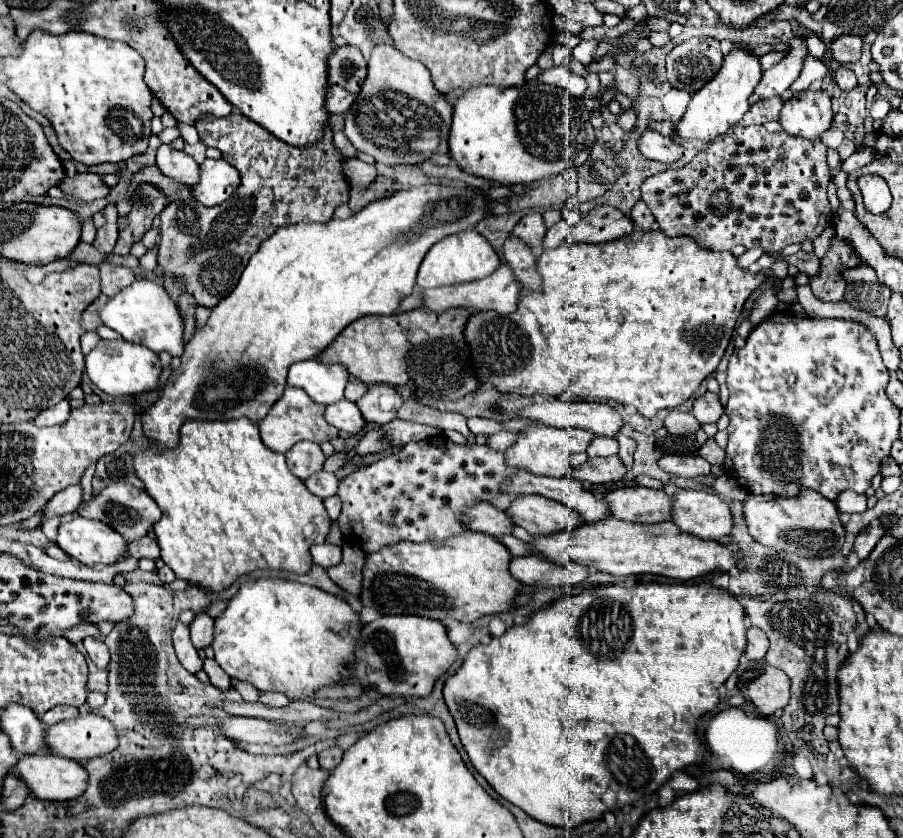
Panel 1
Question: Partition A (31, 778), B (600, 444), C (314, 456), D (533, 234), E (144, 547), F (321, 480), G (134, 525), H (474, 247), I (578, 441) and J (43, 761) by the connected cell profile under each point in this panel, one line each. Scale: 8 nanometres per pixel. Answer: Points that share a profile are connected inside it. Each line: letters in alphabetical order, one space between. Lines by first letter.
A J
B
C
D
E
F
G
H
I

